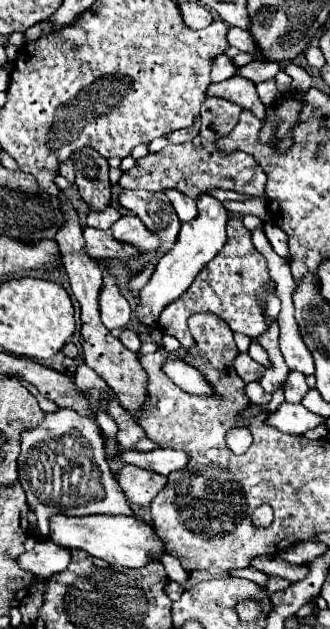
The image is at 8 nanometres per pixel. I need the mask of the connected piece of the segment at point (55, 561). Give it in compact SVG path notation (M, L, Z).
M46 540L46 542L38 542L34 550L24 552L18 562L16 562L22 570L32 572L34 576L42 576L48 578L56 572L66 570L66 566L70 564L70 554L66 548Z

